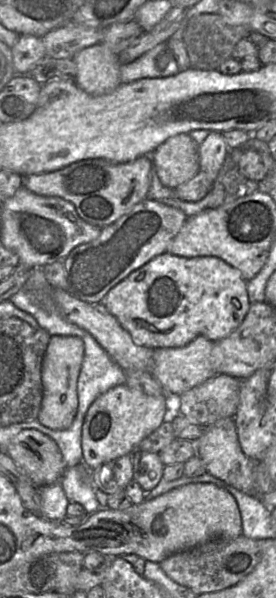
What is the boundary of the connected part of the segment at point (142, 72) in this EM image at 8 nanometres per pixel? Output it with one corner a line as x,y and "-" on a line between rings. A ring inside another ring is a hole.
160,43
155,48
142,54
132,63
121,65
121,84
144,78
169,77
180,72
175,58
172,58
164,70
160,70
157,67
157,58
165,52
169,52
167,50
167,44

